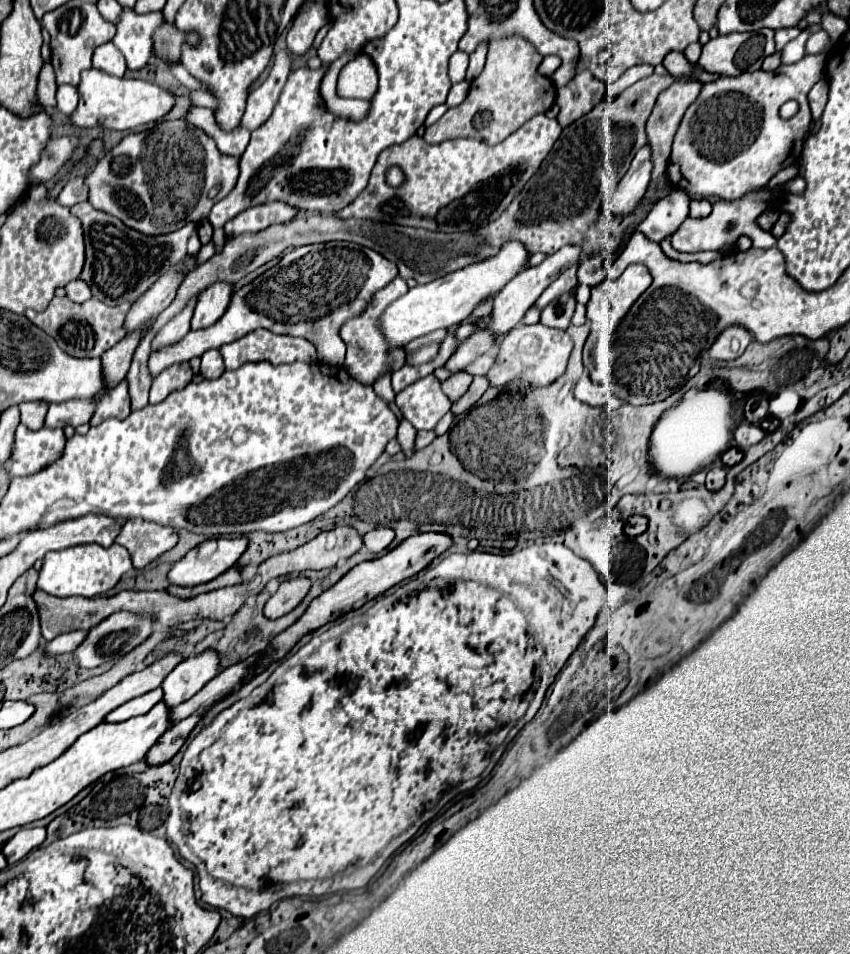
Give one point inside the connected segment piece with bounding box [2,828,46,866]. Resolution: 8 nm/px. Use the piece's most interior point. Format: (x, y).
(27, 839)

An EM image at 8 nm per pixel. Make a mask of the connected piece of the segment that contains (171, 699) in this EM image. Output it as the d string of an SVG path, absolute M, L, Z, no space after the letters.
M206 648L200 654L184 658L162 682L164 702L172 708L200 692L220 672L220 654Z

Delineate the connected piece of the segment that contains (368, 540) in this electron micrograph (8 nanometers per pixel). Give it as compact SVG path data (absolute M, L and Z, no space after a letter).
M376 528L372 532L366 532L362 540L370 552L382 552L394 540L394 532L390 528Z

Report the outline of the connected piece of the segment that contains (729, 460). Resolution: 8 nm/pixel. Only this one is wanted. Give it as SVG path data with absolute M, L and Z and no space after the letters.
M732 446L730 450L726 450L726 452L722 454L722 462L724 462L726 466L734 466L734 464L738 464L742 458L744 458L744 452L742 452L740 448L736 448L736 446Z

